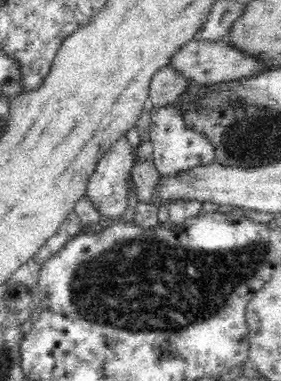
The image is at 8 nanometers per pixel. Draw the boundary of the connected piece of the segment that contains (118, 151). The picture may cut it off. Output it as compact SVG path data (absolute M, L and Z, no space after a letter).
M121 137L103 155L90 177L85 197L88 202L91 202L93 209L97 210L106 220L119 218L129 207L129 192L132 190L129 180L134 165L134 151L135 148L131 147L126 137Z

